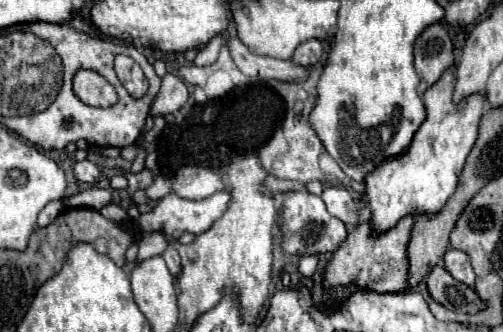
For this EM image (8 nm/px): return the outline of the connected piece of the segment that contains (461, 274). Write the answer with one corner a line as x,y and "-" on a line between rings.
448,249
444,255
444,269
460,283
474,287
474,269
470,265
470,259
464,251

